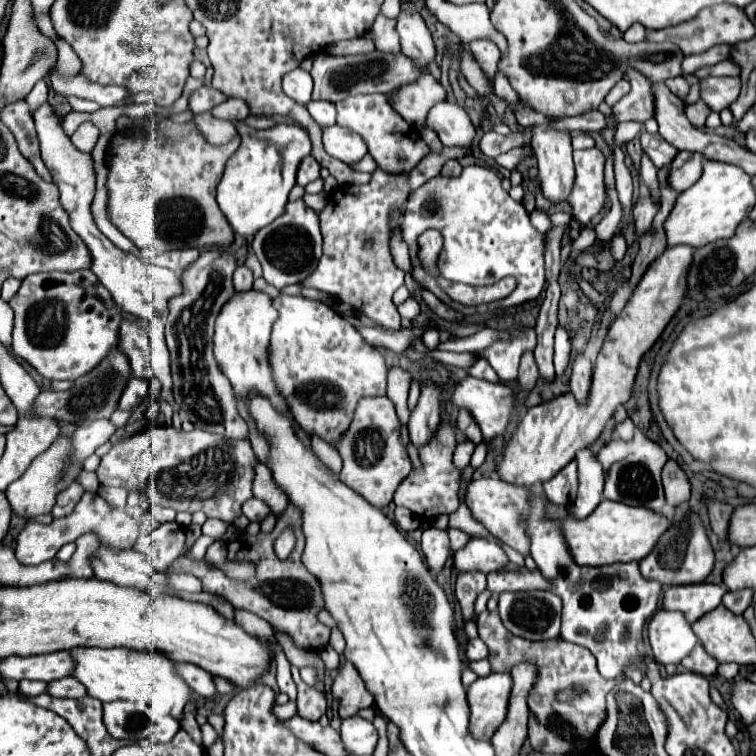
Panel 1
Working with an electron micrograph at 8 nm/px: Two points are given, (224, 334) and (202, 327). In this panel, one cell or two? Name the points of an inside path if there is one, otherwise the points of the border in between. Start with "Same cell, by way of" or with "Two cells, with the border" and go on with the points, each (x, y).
Two cells, with the border (236, 291), (233, 297), (223, 304), (217, 316), (214, 325), (213, 350), (223, 374), (233, 385), (239, 413)

